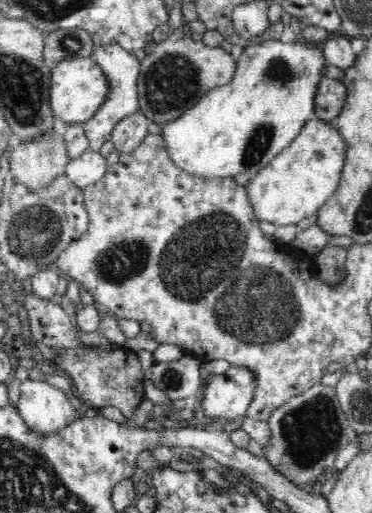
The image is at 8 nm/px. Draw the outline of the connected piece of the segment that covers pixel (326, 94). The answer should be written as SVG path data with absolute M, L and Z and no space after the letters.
M324 76L315 99L315 115L326 122L336 121L347 105L347 97L349 90L341 80Z

